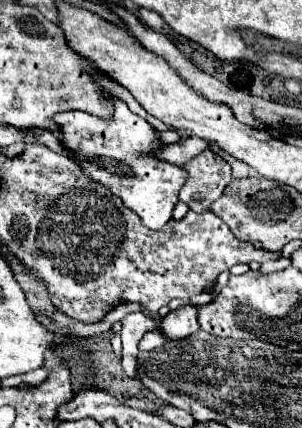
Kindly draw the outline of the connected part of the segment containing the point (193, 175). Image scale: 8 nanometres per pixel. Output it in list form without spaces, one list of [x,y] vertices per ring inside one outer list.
[[[208,150],[208,152],[204,152],[204,156],[196,156],[184,166],[188,168],[188,180],[186,180],[184,188],[180,190],[180,200],[184,204],[188,204],[188,208],[192,212],[208,212],[210,204],[222,196],[224,188],[230,182],[230,164],[222,156]]]

